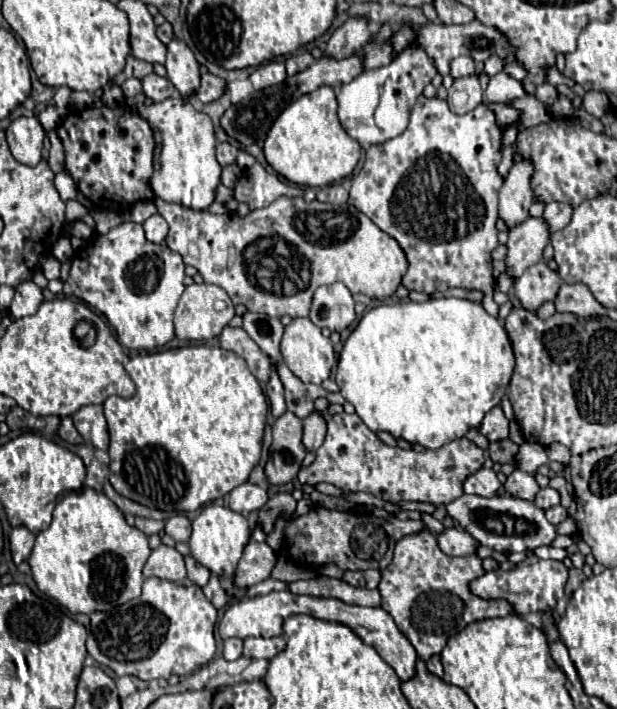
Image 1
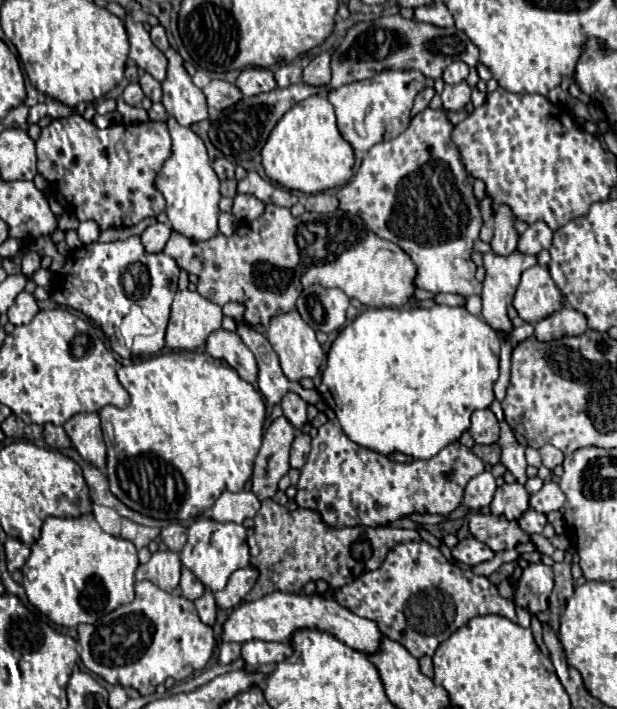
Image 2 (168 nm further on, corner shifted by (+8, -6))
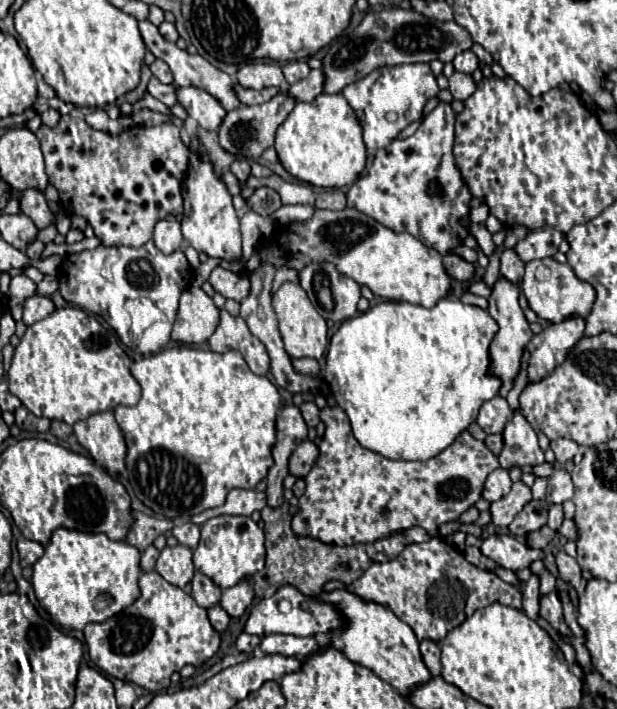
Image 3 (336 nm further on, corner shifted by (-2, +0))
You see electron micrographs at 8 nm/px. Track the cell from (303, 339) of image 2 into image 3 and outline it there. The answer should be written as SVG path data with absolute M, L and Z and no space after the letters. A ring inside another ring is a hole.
M284 282L274 292L272 306L274 306L276 316L278 316L278 322L280 322L280 334L282 334L286 352L292 358L314 358L314 360L320 360L324 356L324 352L326 352L326 346L328 346L326 320L312 306L312 302L304 294L302 286L298 282Z

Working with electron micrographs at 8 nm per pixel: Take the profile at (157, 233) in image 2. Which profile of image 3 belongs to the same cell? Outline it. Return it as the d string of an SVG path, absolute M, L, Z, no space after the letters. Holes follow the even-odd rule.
M162 220L154 228L154 244L160 252L172 254L184 246L184 238L180 232L180 222L176 220Z

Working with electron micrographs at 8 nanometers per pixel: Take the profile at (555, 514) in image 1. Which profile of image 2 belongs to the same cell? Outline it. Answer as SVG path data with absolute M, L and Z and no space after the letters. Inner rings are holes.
M532 508L520 516L520 526L530 536L532 534L540 534L546 524L548 524L548 518L544 514L540 514L540 512L534 512Z

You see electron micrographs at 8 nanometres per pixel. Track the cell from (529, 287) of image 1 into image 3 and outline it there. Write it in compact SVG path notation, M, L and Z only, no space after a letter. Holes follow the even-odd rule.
M542 258L532 260L526 264L526 274L522 282L522 292L528 298L528 306L542 318L552 324L564 322L564 318L572 318L576 314L578 318L586 318L588 310L592 310L592 302L596 300L596 290L580 278L576 278L574 270L568 264L560 264L554 258ZM544 270L544 276L538 274Z

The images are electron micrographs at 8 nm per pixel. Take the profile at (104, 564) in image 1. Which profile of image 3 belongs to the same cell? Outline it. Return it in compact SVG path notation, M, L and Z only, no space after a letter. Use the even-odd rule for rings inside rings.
M58 528L52 534L52 540L46 546L44 556L32 566L30 581L40 606L52 616L54 622L58 622L66 630L82 630L90 622L104 622L112 618L140 596L138 562L140 562L140 552L126 542L114 542L106 534L86 534Z

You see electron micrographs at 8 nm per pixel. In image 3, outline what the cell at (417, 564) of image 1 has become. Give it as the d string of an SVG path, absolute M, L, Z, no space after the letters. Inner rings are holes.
M440 536L422 544L406 546L390 562L374 562L354 584L348 586L348 590L364 600L390 608L414 630L418 640L434 642L444 640L444 636L452 628L460 626L466 616L498 600L504 606L522 608L522 592L514 584L506 586L506 582L502 582L494 572L476 568L462 552L440 540Z

